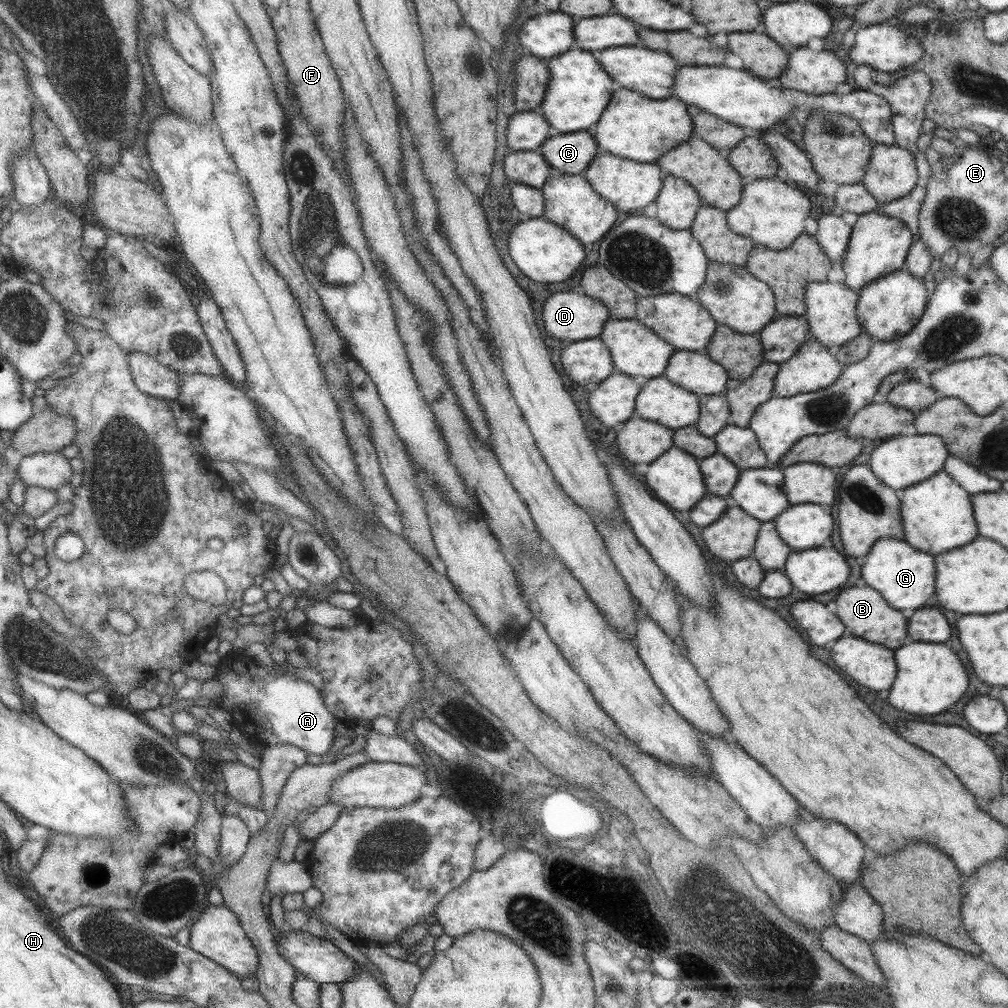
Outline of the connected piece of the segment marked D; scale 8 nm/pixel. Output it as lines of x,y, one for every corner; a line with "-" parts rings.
555,292
542,306
541,318
549,336
559,340
585,340
595,338
601,332
603,323
609,318
607,307
600,300
575,292

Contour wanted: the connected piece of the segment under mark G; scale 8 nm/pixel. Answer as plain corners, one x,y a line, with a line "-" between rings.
883,538
876,540
867,551
865,563
861,565
861,578
867,586
875,588
891,608
917,610
923,606
925,598
933,594
933,562
934,555
909,546
903,539

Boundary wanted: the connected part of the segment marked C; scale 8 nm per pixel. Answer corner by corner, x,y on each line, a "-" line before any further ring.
591,131
552,133
543,141
539,153
554,174
579,175
595,158
597,142
591,137

